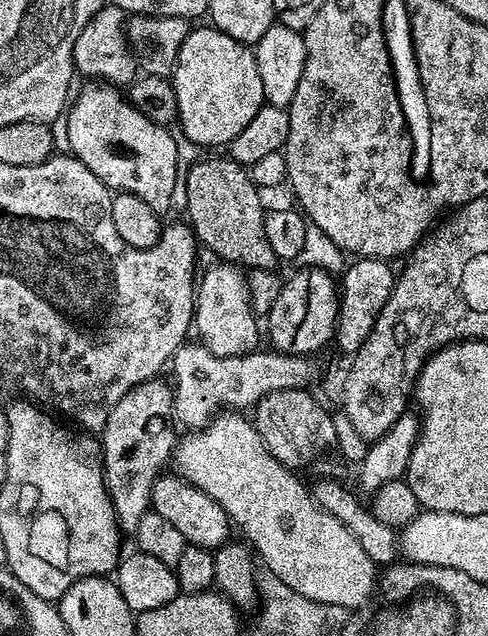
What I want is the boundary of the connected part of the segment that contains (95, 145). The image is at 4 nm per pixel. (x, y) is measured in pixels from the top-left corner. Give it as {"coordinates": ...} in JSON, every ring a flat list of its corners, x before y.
{"coordinates":[[90,83,87,85,90,86,88,86,78,98,75,96,73,100,69,102,68,108,64,113,64,122,66,121,66,141,70,144,69,152,73,154,73,156,78,157,80,163,84,163,84,167,88,167,88,171,92,171,92,175,96,175,96,179,103,181,107,190,117,191,119,193,131,193,140,199,144,199,144,203,148,203,148,207,165,211,170,205,170,200,174,197,174,188,176,188,177,185,179,188,180,185,180,169,178,173,178,145,174,142,173,135,169,133,171,130,165,125,157,125,154,121,149,121,149,119,124,96,121,88,109,83]]}

